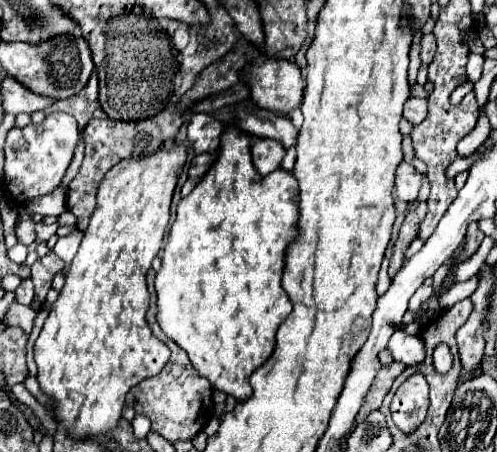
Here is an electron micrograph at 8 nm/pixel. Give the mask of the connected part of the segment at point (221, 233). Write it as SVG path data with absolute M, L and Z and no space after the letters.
M237 126L227 128L221 136L221 150L219 150L219 158L217 162L211 166L211 170L205 174L205 178L193 188L193 192L189 196L185 196L179 206L177 206L177 216L175 222L169 230L169 240L161 252L161 268L155 274L155 292L157 292L157 322L161 326L161 330L179 346L187 352L193 368L197 370L197 374L205 376L211 386L219 392L225 392L229 396L233 396L237 402L243 402L251 396L251 386L249 386L249 376L271 358L273 348L275 348L275 332L279 328L279 324L289 316L291 312L291 302L285 294L285 290L281 288L281 278L283 278L283 266L285 266L285 254L287 254L287 246L297 238L297 180L293 178L293 174L285 172L285 170L275 170L269 176L259 176L253 162L251 162L251 144L249 138L245 136L245 132L241 132Z

